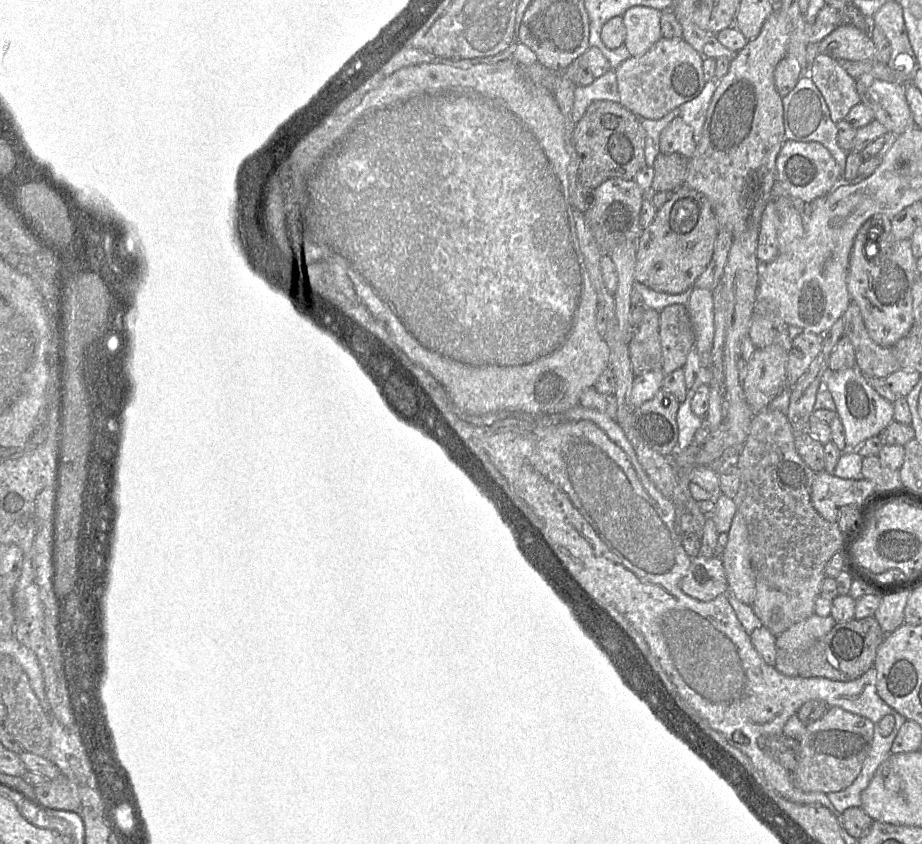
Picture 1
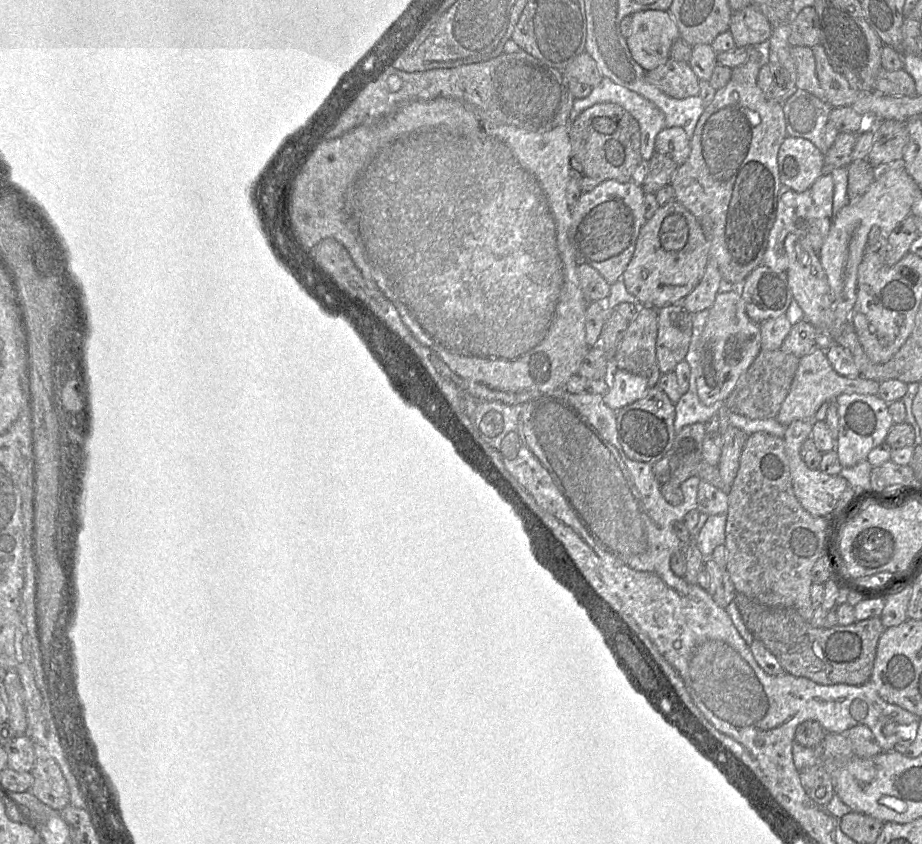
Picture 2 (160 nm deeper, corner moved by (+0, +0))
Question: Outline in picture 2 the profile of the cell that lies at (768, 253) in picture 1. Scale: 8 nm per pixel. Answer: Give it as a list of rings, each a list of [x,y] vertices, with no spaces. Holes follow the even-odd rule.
[[[830,172],[823,173],[804,192],[796,192],[781,185],[778,193],[776,219],[769,233],[762,264],[774,271],[786,272],[789,259],[784,247],[784,241],[789,233],[795,234],[802,246],[809,246],[814,252],[819,253],[833,220],[833,194],[834,182]]]

